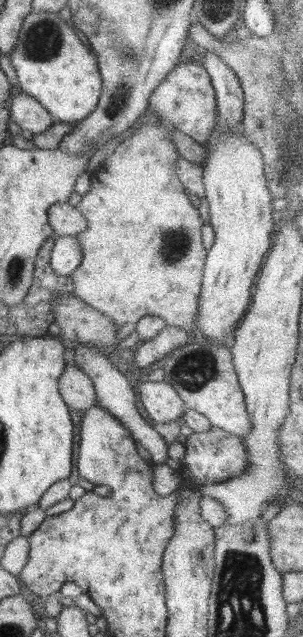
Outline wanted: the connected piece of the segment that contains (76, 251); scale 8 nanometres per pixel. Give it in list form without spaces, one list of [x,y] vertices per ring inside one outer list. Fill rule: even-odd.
[[[60,236],[51,249],[51,268],[59,276],[70,276],[79,266],[83,250],[79,241],[73,236]]]

